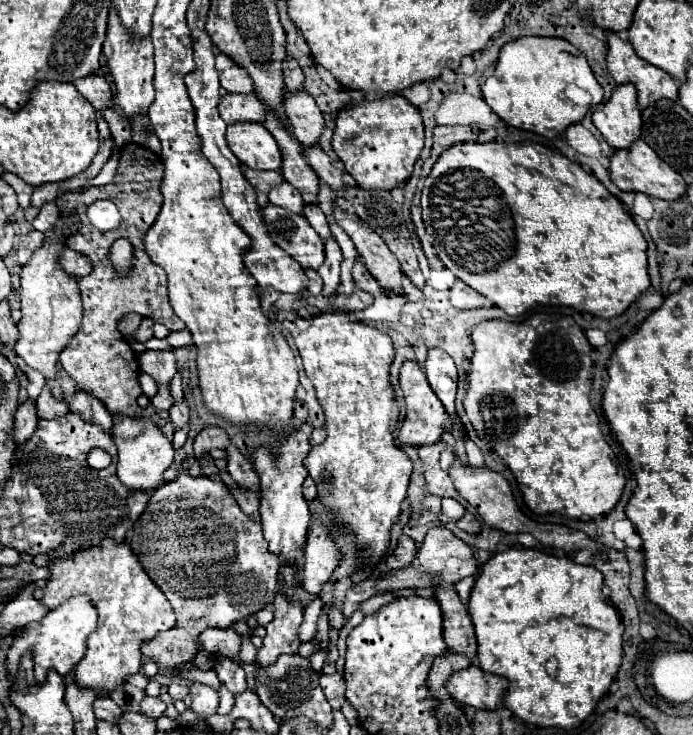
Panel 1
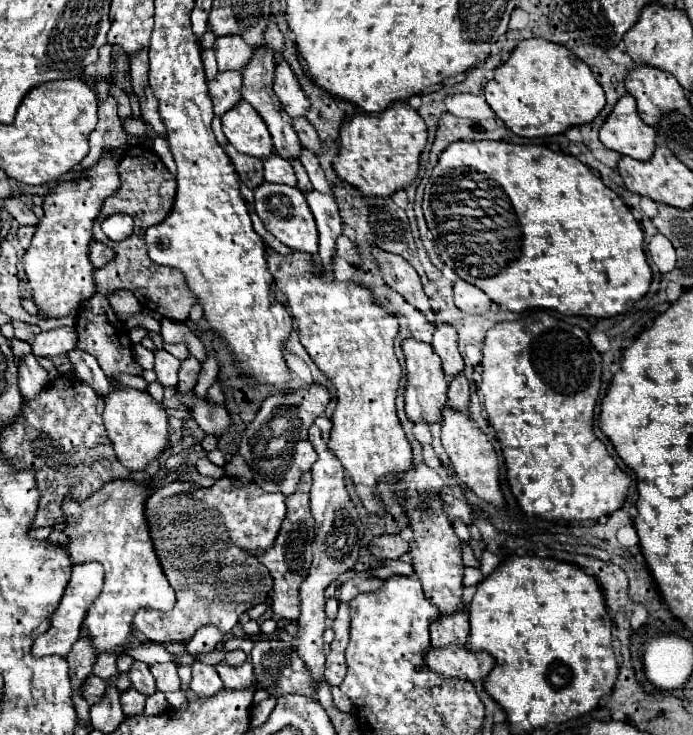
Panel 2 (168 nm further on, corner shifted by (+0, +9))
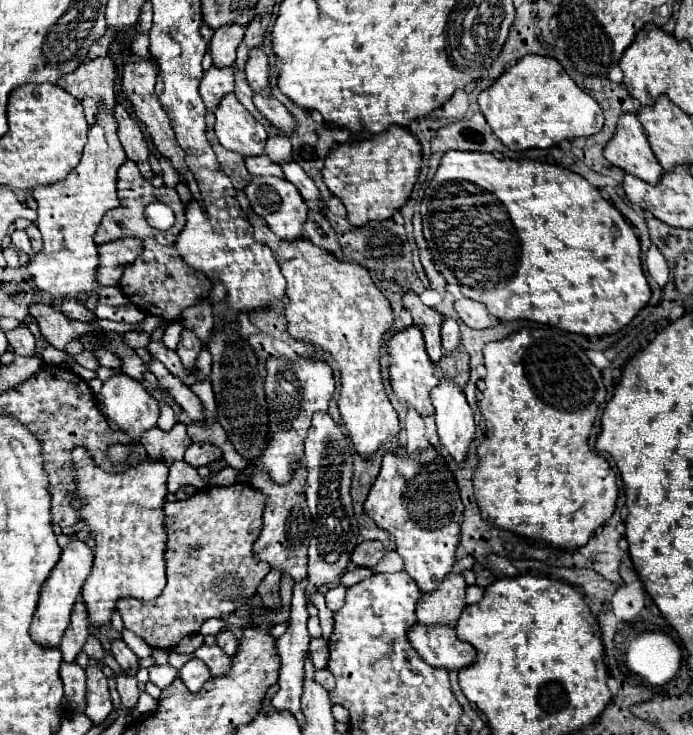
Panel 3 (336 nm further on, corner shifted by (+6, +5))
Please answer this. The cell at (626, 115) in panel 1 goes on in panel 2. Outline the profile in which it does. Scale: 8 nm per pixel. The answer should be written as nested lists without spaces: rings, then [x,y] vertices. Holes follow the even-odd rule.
[[[626,93],[614,105],[612,113],[606,117],[606,123],[600,127],[600,141],[618,151],[620,155],[628,155],[640,161],[646,161],[654,153],[656,133],[650,125],[642,123],[636,111],[636,99]]]

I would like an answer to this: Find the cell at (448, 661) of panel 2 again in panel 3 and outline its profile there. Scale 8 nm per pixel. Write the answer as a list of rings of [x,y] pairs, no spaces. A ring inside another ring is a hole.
[[[416,623],[416,627],[408,631],[408,639],[418,655],[434,667],[462,669],[476,659],[472,645],[460,641],[454,627],[424,627]]]

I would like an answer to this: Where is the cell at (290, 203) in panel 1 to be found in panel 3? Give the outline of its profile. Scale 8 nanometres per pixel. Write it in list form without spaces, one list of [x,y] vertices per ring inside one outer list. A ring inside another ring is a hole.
[[[248,155],[248,157],[244,157],[244,161],[246,161],[246,169],[254,175],[254,177],[258,177],[258,175],[276,175],[276,177],[282,177],[284,173],[282,173],[282,169],[280,169],[280,165],[278,163],[274,163],[268,155]]]

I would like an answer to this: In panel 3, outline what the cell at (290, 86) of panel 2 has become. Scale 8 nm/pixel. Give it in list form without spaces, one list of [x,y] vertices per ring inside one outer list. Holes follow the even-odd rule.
[[[260,47],[256,51],[250,51],[250,55],[248,55],[246,77],[248,77],[248,83],[250,83],[252,91],[270,95],[270,87],[268,87],[268,57]]]

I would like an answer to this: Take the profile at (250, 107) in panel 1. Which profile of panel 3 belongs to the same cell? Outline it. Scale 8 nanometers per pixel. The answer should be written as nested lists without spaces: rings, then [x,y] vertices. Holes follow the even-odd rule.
[[[210,67],[204,71],[204,77],[200,81],[200,95],[210,111],[214,111],[220,103],[220,99],[234,91],[234,75],[232,69],[218,69]]]

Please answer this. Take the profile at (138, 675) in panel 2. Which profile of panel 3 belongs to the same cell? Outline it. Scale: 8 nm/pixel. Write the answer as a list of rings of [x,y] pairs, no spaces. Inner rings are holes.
[[[122,639],[112,641],[112,655],[120,663],[120,667],[124,667],[124,671],[138,667],[138,657],[134,655],[134,651]]]

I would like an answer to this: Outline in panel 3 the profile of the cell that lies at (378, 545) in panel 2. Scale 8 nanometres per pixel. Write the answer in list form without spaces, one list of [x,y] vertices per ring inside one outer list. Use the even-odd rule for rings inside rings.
[[[362,541],[352,551],[352,563],[358,565],[358,567],[368,567],[370,569],[370,567],[380,563],[384,553],[386,553],[386,549],[380,541]]]

